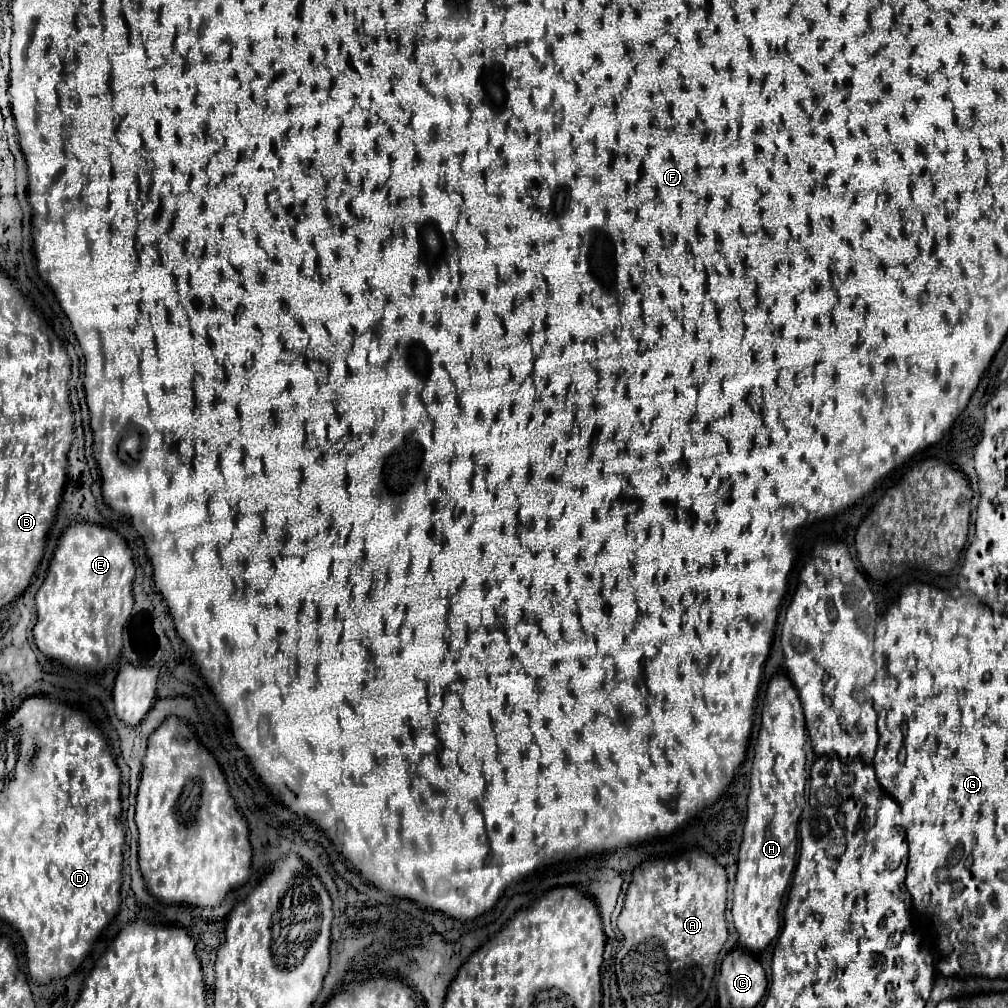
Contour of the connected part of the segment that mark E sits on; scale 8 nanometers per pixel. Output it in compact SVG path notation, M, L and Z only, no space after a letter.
M74 523L64 529L56 543L56 551L48 563L46 579L36 593L38 621L34 625L36 647L52 659L58 659L66 667L84 671L104 671L122 651L122 629L130 617L134 597L134 561L132 551L124 539L116 539L112 531L92 523Z

